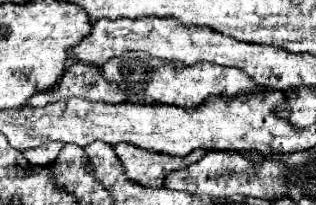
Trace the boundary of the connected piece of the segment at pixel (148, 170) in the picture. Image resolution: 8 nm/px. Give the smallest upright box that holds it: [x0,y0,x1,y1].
[114,143,206,189]

